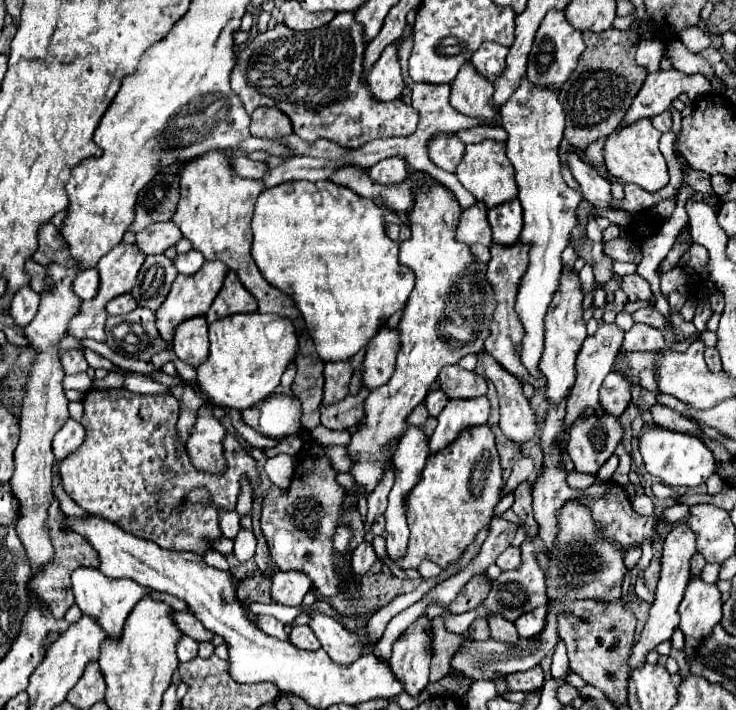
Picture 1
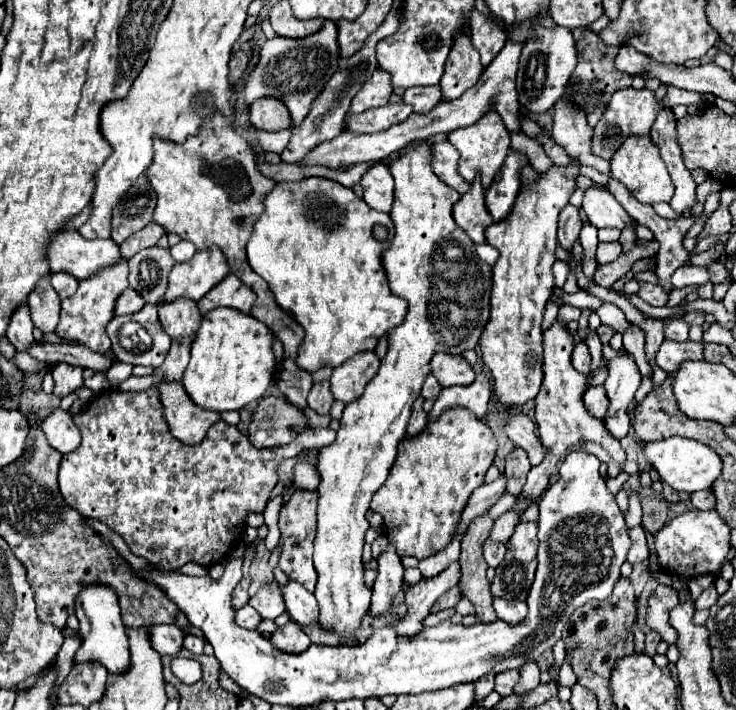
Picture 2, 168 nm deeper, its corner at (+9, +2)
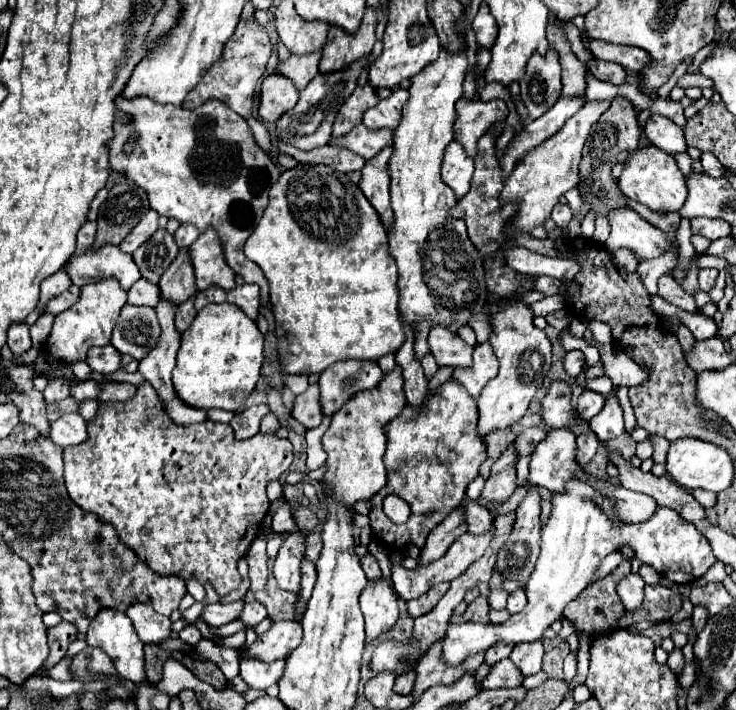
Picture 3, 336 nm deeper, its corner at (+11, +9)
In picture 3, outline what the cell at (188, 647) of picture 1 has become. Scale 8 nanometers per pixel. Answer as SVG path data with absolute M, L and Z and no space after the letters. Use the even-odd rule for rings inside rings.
M131 605L127 609L127 617L133 621L133 627L143 643L161 643L171 635L171 619L161 617L149 605Z

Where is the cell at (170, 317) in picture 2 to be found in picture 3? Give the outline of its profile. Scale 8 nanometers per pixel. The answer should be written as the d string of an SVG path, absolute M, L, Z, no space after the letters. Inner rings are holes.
M181 249L177 255L177 261L173 261L169 265L169 269L163 273L161 281L159 281L159 289L161 289L161 299L165 301L173 301L173 305L181 305L185 303L191 295L195 295L195 275L193 275L193 267L187 255L187 249Z

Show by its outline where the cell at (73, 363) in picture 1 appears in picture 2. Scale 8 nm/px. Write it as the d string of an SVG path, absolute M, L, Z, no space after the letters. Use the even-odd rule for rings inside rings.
M55 364L55 368L51 370L53 380L55 380L55 388L53 394L57 398L65 398L67 394L75 392L77 388L83 386L83 368L77 366L69 366L69 364Z

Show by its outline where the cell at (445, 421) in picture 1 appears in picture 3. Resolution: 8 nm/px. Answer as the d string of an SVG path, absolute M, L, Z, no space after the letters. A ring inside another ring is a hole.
M481 343L473 351L473 365L467 369L455 369L451 379L455 383L463 385L467 389L467 393L473 399L477 399L481 389L487 385L487 381L497 375L497 369L499 369L499 361L497 361L493 349L489 347L489 343Z

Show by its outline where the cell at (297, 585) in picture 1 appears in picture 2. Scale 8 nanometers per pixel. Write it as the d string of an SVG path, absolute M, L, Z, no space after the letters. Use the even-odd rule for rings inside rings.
M271 582L269 586L263 586L251 600L249 606L253 606L257 610L257 614L263 620L275 620L279 614L285 612L285 604L279 596L279 584Z

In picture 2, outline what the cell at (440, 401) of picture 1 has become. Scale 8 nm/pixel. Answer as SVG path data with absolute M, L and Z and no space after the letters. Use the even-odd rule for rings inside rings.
M429 374L429 376L425 378L425 382L423 382L421 394L423 394L425 398L437 398L439 392L441 392L441 384L437 382L437 378L435 378L433 374Z

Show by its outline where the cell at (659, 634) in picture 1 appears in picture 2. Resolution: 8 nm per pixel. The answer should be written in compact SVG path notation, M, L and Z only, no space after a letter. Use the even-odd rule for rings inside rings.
M661 584L657 586L655 594L649 598L647 626L653 628L655 632L659 632L667 644L675 644L675 640L677 640L675 630L669 624L669 612L671 612L671 608L675 608L675 604L679 604L677 592L673 588L667 588Z

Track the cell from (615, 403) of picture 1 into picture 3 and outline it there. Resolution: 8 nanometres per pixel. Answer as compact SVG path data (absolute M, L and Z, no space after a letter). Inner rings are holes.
M585 389L581 395L579 395L579 403L577 403L577 413L581 419L591 419L593 415L599 413L599 409L603 407L605 403L605 397L601 393L595 393L595 391L589 391Z

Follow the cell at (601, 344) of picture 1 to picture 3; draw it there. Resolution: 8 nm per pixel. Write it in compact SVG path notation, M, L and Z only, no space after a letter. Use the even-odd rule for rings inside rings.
M569 351L565 355L565 371L571 375L571 377L577 377L583 369L583 363L585 363L585 355L581 351Z

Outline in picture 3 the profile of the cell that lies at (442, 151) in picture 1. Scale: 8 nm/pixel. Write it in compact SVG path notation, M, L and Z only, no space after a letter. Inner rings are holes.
M451 141L443 155L441 165L443 181L455 191L457 199L467 195L473 177L473 159L469 159L457 141Z

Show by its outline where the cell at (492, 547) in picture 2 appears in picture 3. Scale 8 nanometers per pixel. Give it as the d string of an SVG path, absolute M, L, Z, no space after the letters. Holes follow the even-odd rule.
M469 501L467 503L467 525L469 525L469 533L473 535L489 533L493 527L493 513L483 509L477 501Z

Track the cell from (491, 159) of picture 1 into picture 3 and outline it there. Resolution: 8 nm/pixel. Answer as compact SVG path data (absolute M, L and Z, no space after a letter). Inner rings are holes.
M461 97L457 101L457 119L453 125L453 141L461 143L467 157L477 155L477 141L481 135L495 131L495 139L501 137L503 125L507 121L507 105L501 99L495 101L469 101Z

